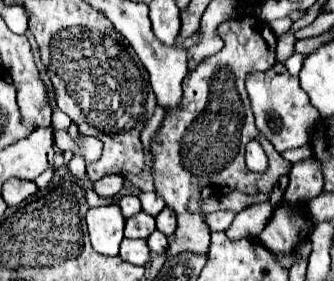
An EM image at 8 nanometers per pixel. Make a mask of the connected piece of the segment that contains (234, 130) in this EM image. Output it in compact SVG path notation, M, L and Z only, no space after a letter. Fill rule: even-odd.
M255 17L229 19L219 25L219 35L225 47L201 61L197 69L183 81L183 101L177 113L169 113L163 127L153 143L153 179L155 193L165 199L165 205L177 215L177 229L169 241L167 259L179 255L181 251L205 255L209 247L209 227L203 213L189 213L189 199L207 199L217 191L217 187L245 183L245 193L269 193L281 175L287 175L291 163L285 161L271 141L261 135L255 127L255 117L251 101L245 89L245 77L249 71L271 69L275 63L275 35L267 25ZM257 137L269 155L269 169L265 173L251 173L245 167L243 151L245 143Z

